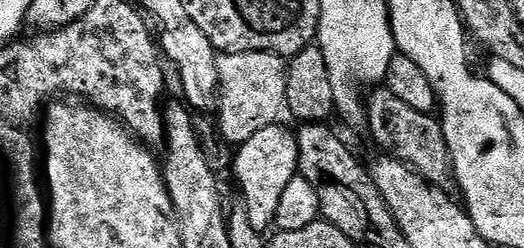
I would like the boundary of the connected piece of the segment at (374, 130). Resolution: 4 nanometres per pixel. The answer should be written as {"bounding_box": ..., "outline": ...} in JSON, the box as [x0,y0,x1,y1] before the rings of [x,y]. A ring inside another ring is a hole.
{"bounding_box":[366,85,454,192],"outline":[[[380,85],[372,96],[366,99],[366,120],[372,139],[380,147],[392,147],[391,154],[407,167],[413,167],[426,181],[443,191],[451,192],[454,187],[452,162],[442,133],[442,125],[435,114],[418,113],[418,109],[410,109],[400,98],[394,97],[388,88]]]}

